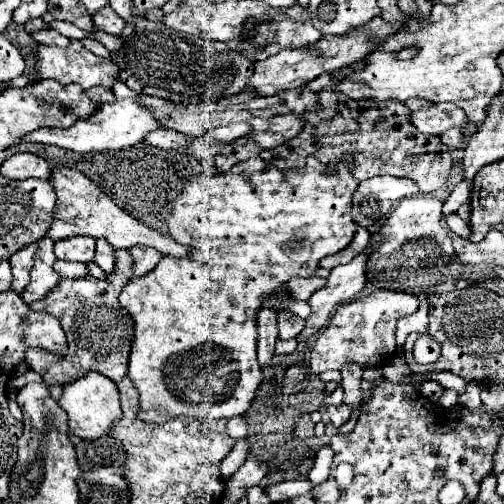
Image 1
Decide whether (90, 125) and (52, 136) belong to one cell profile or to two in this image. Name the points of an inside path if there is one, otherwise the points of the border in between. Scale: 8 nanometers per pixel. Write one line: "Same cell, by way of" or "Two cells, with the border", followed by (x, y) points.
Same cell, by way of (74, 144)

